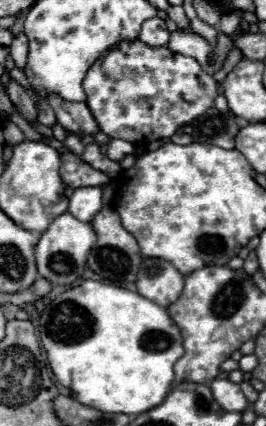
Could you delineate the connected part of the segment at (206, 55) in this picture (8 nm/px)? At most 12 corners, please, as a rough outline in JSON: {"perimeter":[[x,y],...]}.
{"perimeter":[[192,30],[170,34],[168,48],[194,58],[216,74],[234,48],[234,38],[218,32],[212,46]]}

